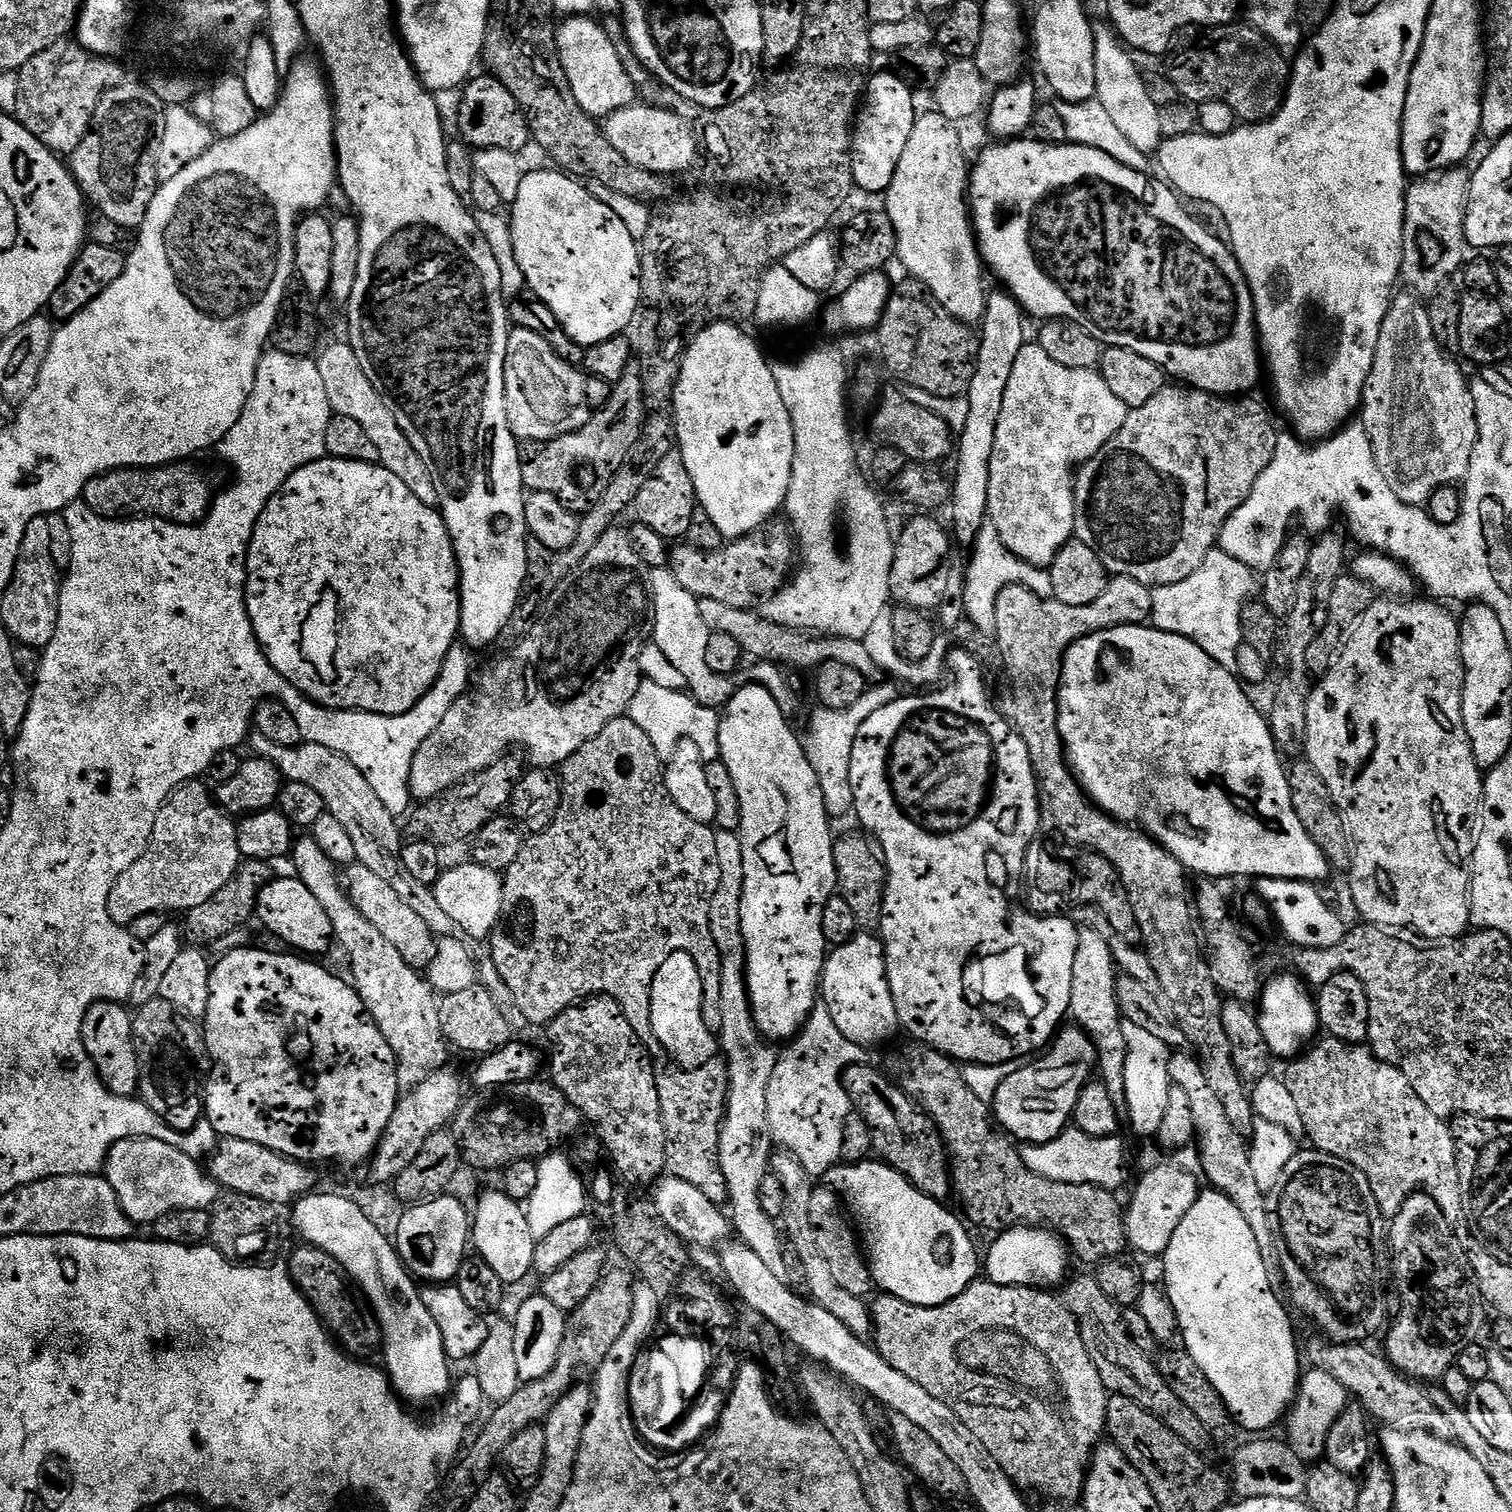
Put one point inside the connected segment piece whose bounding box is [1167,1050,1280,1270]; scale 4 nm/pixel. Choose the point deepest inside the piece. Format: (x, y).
(1224, 1159)

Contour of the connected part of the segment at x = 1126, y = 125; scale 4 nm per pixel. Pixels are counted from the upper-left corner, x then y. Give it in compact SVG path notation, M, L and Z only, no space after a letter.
M1111 27L1096 28L1094 42L1094 64L1096 70L1095 99L1106 106L1110 118L1118 125L1118 130L1126 134L1126 139L1138 150L1149 154L1155 153L1165 139L1162 134L1162 118L1160 107L1154 104L1153 98L1147 93L1145 77L1138 65L1132 61L1133 53L1122 43Z

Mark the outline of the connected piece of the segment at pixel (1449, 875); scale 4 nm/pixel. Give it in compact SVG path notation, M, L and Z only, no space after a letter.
M1376 598L1373 599L1370 610L1366 610L1366 614L1362 614L1362 618L1358 622L1358 626L1348 638L1348 643L1344 645L1342 651L1335 657L1332 669L1326 675L1319 677L1318 683L1313 687L1312 697L1310 698L1310 706L1306 710L1306 753L1307 763L1314 766L1314 770L1318 770L1318 774L1322 778L1322 782L1326 782L1326 786L1330 790L1332 800L1336 803L1337 808L1342 810L1344 822L1347 825L1351 842L1354 845L1352 853L1352 866L1350 875L1352 875L1352 900L1356 903L1356 908L1360 911L1359 919L1369 924L1378 924L1385 930L1404 930L1400 928L1413 928L1417 932L1417 937L1423 938L1428 942L1443 942L1446 940L1456 940L1459 936L1465 935L1469 931L1472 924L1472 855L1476 849L1476 841L1478 839L1478 825L1482 820L1482 805L1484 802L1484 776L1482 770L1476 765L1474 758L1474 750L1468 741L1466 734L1466 726L1462 718L1462 698L1464 697L1464 663L1462 662L1462 646L1460 645L1460 622L1454 615L1451 616L1447 612L1443 603L1437 602L1432 598Z

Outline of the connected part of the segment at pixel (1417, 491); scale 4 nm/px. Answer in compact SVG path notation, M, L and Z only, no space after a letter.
M1397 291L1395 295L1393 295L1392 304L1388 307L1388 313L1380 327L1380 337L1378 338L1378 346L1374 354L1374 366L1370 370L1368 381L1364 387L1362 423L1372 443L1374 458L1378 462L1378 468L1382 470L1386 482L1390 482L1394 494L1398 494L1398 498L1404 504L1424 506L1427 505L1428 499L1434 494L1434 490L1450 488L1467 481L1470 462L1472 461L1472 455L1475 454L1477 450L1478 434L1480 433L1478 430L1478 400L1475 395L1472 397L1472 388L1468 385L1468 380L1464 377L1463 370L1452 361L1453 357L1441 348L1438 338L1434 338L1434 326L1430 322L1427 303L1411 291L1403 291L1404 292Z

